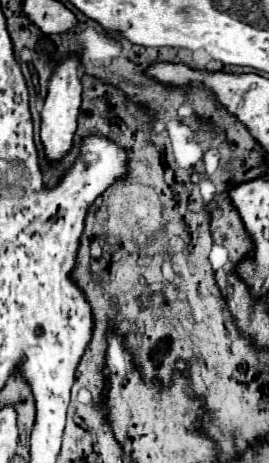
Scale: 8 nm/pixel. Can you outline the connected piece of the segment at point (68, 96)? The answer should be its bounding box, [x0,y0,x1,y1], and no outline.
[41,57,81,161]

